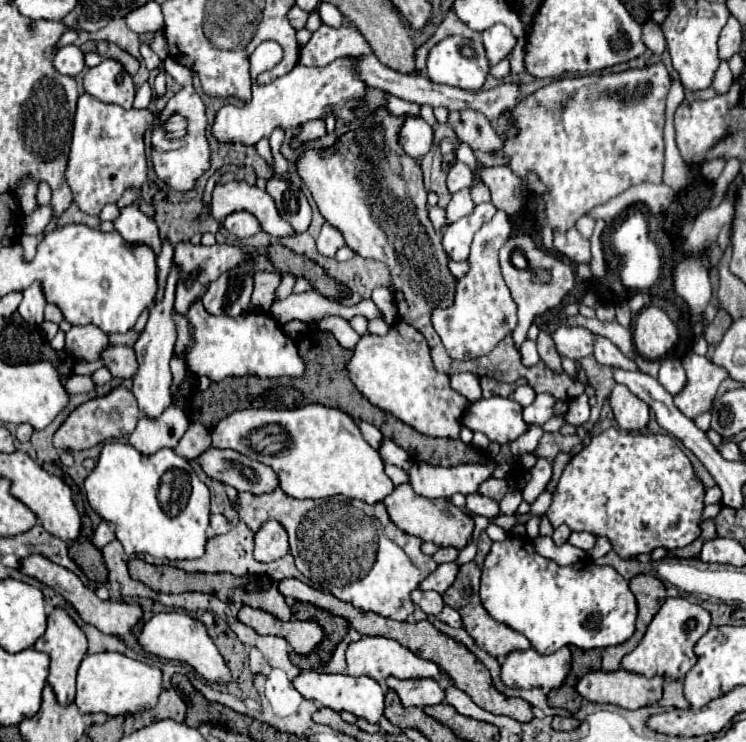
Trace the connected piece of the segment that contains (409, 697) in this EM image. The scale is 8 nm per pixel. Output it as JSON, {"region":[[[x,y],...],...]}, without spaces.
{"region":[[[389,677],[385,681],[387,689],[393,689],[403,707],[427,707],[427,705],[439,705],[443,703],[445,699],[445,693],[441,689],[441,685],[433,679],[407,679],[407,681],[401,681],[401,679],[395,679],[395,677]]]}

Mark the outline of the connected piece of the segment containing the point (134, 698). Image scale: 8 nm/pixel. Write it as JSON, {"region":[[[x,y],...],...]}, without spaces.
{"region":[[[121,653],[85,655],[77,675],[75,705],[81,713],[107,713],[109,717],[133,715],[157,705],[161,693],[161,671],[157,667],[133,661]]]}

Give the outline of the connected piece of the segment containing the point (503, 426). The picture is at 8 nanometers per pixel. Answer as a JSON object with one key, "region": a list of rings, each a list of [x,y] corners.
{"region":[[[491,397],[471,403],[461,423],[471,431],[487,435],[489,441],[505,445],[515,441],[529,429],[529,425],[521,417],[521,411],[523,407],[515,399]]]}

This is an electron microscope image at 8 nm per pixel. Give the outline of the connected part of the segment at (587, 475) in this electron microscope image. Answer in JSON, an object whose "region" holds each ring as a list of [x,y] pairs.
{"region":[[[611,427],[611,429],[603,431],[601,435],[591,437],[589,445],[585,445],[585,447],[569,461],[569,465],[565,467],[565,471],[563,471],[563,475],[561,475],[561,481],[559,481],[555,493],[553,493],[553,503],[551,503],[549,511],[547,511],[547,517],[549,517],[549,521],[551,521],[553,527],[559,527],[559,525],[565,523],[571,531],[589,531],[589,533],[593,533],[593,535],[607,537],[607,539],[611,541],[611,545],[613,545],[613,551],[615,551],[621,559],[629,561],[629,559],[635,559],[635,557],[641,555],[641,553],[651,553],[651,551],[657,549],[657,547],[665,547],[665,549],[671,551],[671,549],[685,547],[685,545],[693,543],[693,541],[701,535],[701,513],[703,513],[703,509],[705,509],[703,497],[705,497],[705,487],[703,487],[703,483],[695,477],[695,471],[693,471],[691,461],[689,461],[687,455],[677,447],[677,443],[675,443],[675,439],[673,439],[671,435],[651,435],[651,433],[641,435],[641,433],[627,433],[627,431],[619,431],[619,429]]]}

